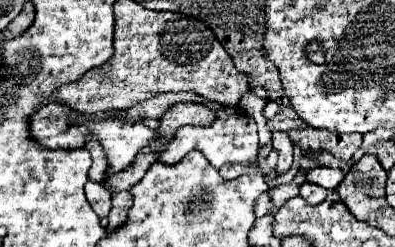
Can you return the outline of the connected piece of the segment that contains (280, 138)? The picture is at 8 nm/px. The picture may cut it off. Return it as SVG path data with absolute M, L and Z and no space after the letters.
M274 131L272 147L278 151L278 173L288 171L292 165L292 141L290 141L290 137L282 131Z

